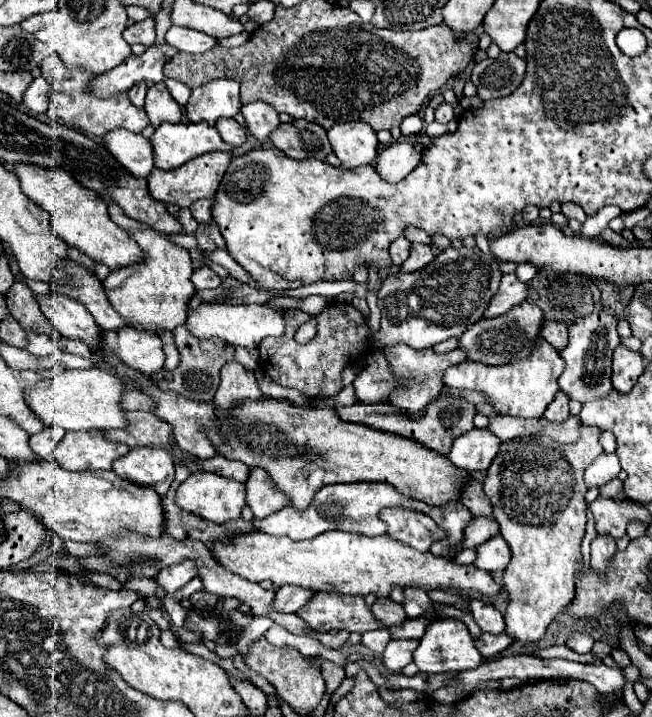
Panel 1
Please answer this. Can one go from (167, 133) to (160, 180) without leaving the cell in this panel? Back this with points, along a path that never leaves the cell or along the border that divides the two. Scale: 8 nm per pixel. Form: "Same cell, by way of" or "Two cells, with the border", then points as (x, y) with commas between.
Two cells, with the border (154, 168), (170, 171), (177, 169), (177, 167), (193, 160), (195, 157), (200, 157), (207, 153), (231, 152)

